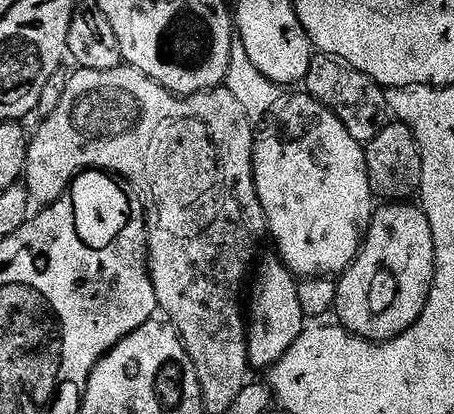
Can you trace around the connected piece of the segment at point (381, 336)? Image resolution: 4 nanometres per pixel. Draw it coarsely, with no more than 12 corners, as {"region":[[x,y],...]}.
{"region":[[388,201],[339,276],[335,314],[383,341],[420,313],[436,272],[430,221]]}

